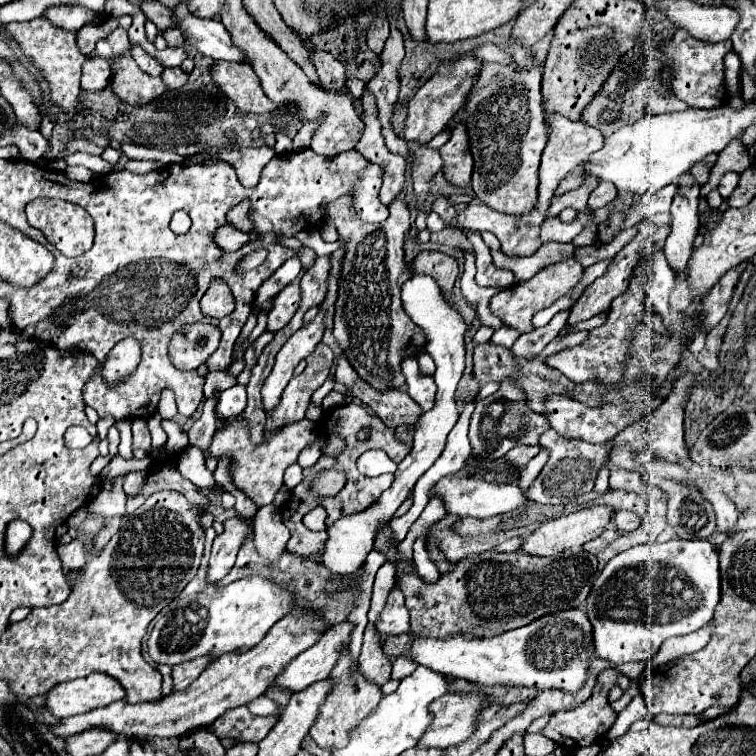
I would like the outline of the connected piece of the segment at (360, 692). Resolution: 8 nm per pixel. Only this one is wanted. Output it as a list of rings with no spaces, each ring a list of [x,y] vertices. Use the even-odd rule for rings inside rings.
[[[345,653],[345,657],[341,657],[341,661],[337,663],[337,667],[333,667],[331,671],[331,679],[333,679],[333,693],[325,699],[325,703],[321,705],[319,709],[319,717],[315,721],[315,725],[311,727],[309,735],[313,737],[313,741],[327,749],[327,751],[333,751],[333,749],[343,749],[347,743],[349,743],[349,737],[351,733],[357,729],[357,725],[377,707],[377,703],[381,701],[381,689],[369,681],[365,681],[361,677],[361,673],[357,671],[355,675],[349,673],[349,667],[351,667],[351,659],[349,655]]]

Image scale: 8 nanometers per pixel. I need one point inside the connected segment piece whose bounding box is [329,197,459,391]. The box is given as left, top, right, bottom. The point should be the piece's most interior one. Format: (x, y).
(370, 325)

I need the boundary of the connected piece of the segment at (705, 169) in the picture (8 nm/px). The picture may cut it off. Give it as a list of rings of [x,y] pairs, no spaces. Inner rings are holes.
[[[705,157],[705,161],[701,161],[701,165],[695,165],[695,167],[691,169],[691,175],[695,177],[695,181],[697,181],[699,185],[705,185],[705,183],[707,183],[707,177],[709,177],[711,167],[713,167],[715,161],[717,161],[717,157]]]

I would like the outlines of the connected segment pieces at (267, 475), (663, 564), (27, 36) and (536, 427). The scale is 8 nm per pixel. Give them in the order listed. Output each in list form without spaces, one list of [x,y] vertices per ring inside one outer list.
[[[235,417],[235,419],[227,419],[225,425],[215,431],[207,451],[211,449],[209,453],[215,459],[227,457],[229,475],[231,475],[233,483],[237,485],[237,489],[241,489],[249,499],[253,499],[257,507],[263,507],[263,505],[269,505],[273,501],[275,493],[283,487],[283,475],[285,475],[287,467],[297,463],[299,453],[307,445],[311,445],[315,441],[315,437],[317,437],[317,425],[309,419],[301,419],[301,421],[285,425],[283,429],[275,429],[269,435],[263,435],[261,443],[255,445],[251,441],[249,421],[243,417]]]
[[[707,539],[643,543],[615,555],[595,579],[587,597],[597,657],[615,665],[651,661],[665,639],[687,635],[713,619],[721,597],[719,559]]]
[[[37,17],[25,23],[7,23],[5,33],[15,39],[21,45],[23,55],[41,71],[43,79],[49,85],[49,97],[51,103],[63,111],[75,111],[79,109],[79,77],[81,77],[81,67],[91,55],[83,55],[77,47],[77,31],[65,31],[57,25],[53,25],[47,17]]]
[[[507,377],[505,381],[501,381],[501,387],[497,393],[477,401],[475,411],[471,415],[469,439],[471,439],[471,447],[475,455],[497,459],[497,457],[503,457],[515,445],[539,445],[539,437],[549,427],[551,423],[547,421],[543,413],[535,413],[529,409],[525,389],[517,385],[513,377]]]

